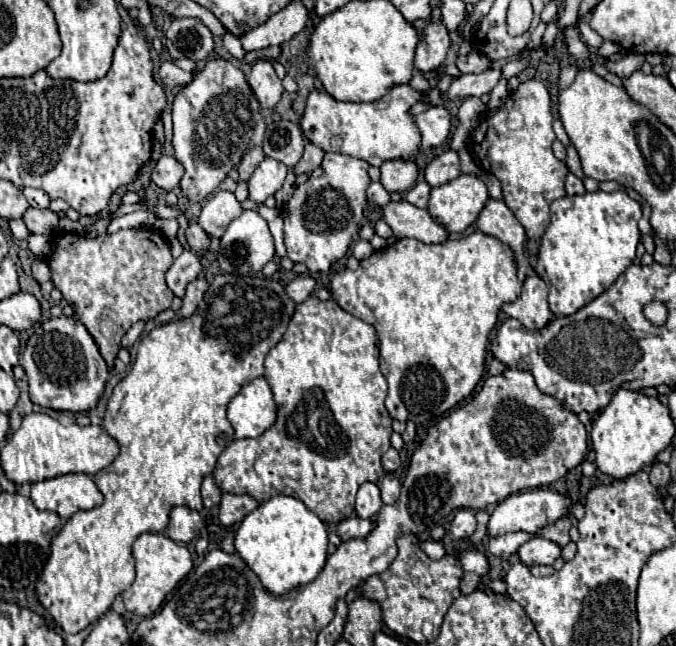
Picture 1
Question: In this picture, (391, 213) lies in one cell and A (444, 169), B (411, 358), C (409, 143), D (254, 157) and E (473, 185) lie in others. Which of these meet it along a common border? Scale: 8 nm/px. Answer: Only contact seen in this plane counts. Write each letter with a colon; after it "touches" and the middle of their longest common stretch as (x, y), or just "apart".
A: apart
B: touches (421, 241)
C: apart
D: apart
E: touches (436, 221)

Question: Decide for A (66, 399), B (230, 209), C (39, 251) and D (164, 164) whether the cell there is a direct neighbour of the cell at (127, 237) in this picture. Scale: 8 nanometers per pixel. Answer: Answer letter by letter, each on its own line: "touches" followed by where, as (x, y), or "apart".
A: touches (94, 340)
B: apart
C: touches (52, 246)
D: apart

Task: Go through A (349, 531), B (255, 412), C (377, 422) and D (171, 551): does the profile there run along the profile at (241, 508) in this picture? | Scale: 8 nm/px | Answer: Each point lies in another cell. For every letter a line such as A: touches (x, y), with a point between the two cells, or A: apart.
A: apart
B: apart
C: touches (243, 494)
D: apart

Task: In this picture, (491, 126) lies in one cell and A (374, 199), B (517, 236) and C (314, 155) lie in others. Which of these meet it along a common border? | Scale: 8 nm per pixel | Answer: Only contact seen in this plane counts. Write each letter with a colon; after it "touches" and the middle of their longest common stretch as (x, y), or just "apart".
A: apart
B: touches (517, 219)
C: apart

